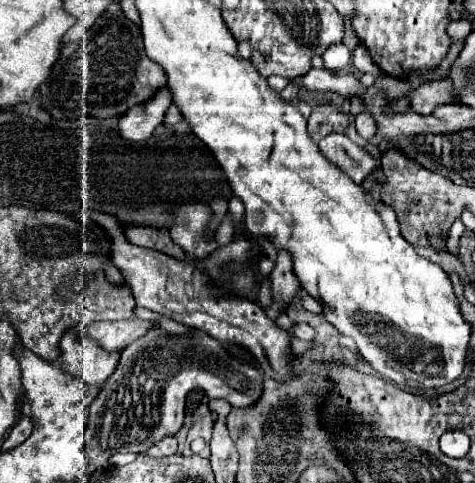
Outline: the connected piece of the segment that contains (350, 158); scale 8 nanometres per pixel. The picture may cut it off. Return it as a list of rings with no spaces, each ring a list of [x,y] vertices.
[[[328,135],[320,141],[318,147],[324,153],[324,157],[332,161],[344,175],[352,177],[354,183],[360,183],[378,163],[374,155],[352,143],[346,135]]]

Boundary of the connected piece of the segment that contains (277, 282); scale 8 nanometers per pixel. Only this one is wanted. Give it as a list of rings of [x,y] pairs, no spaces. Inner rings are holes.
[[[278,251],[278,261],[274,271],[270,273],[272,281],[272,295],[274,295],[274,305],[266,311],[270,319],[276,319],[278,311],[292,301],[292,297],[300,289],[300,281],[296,279],[296,273],[292,269],[292,255],[288,251]]]

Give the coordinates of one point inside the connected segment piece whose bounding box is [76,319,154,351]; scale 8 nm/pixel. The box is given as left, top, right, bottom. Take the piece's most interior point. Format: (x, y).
(112, 335)

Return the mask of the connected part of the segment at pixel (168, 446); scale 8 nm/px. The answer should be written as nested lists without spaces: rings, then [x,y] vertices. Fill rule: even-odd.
[[[164,437],[158,445],[154,445],[148,451],[144,451],[142,455],[146,455],[146,457],[168,457],[168,455],[176,453],[176,447],[178,447],[176,437]]]

